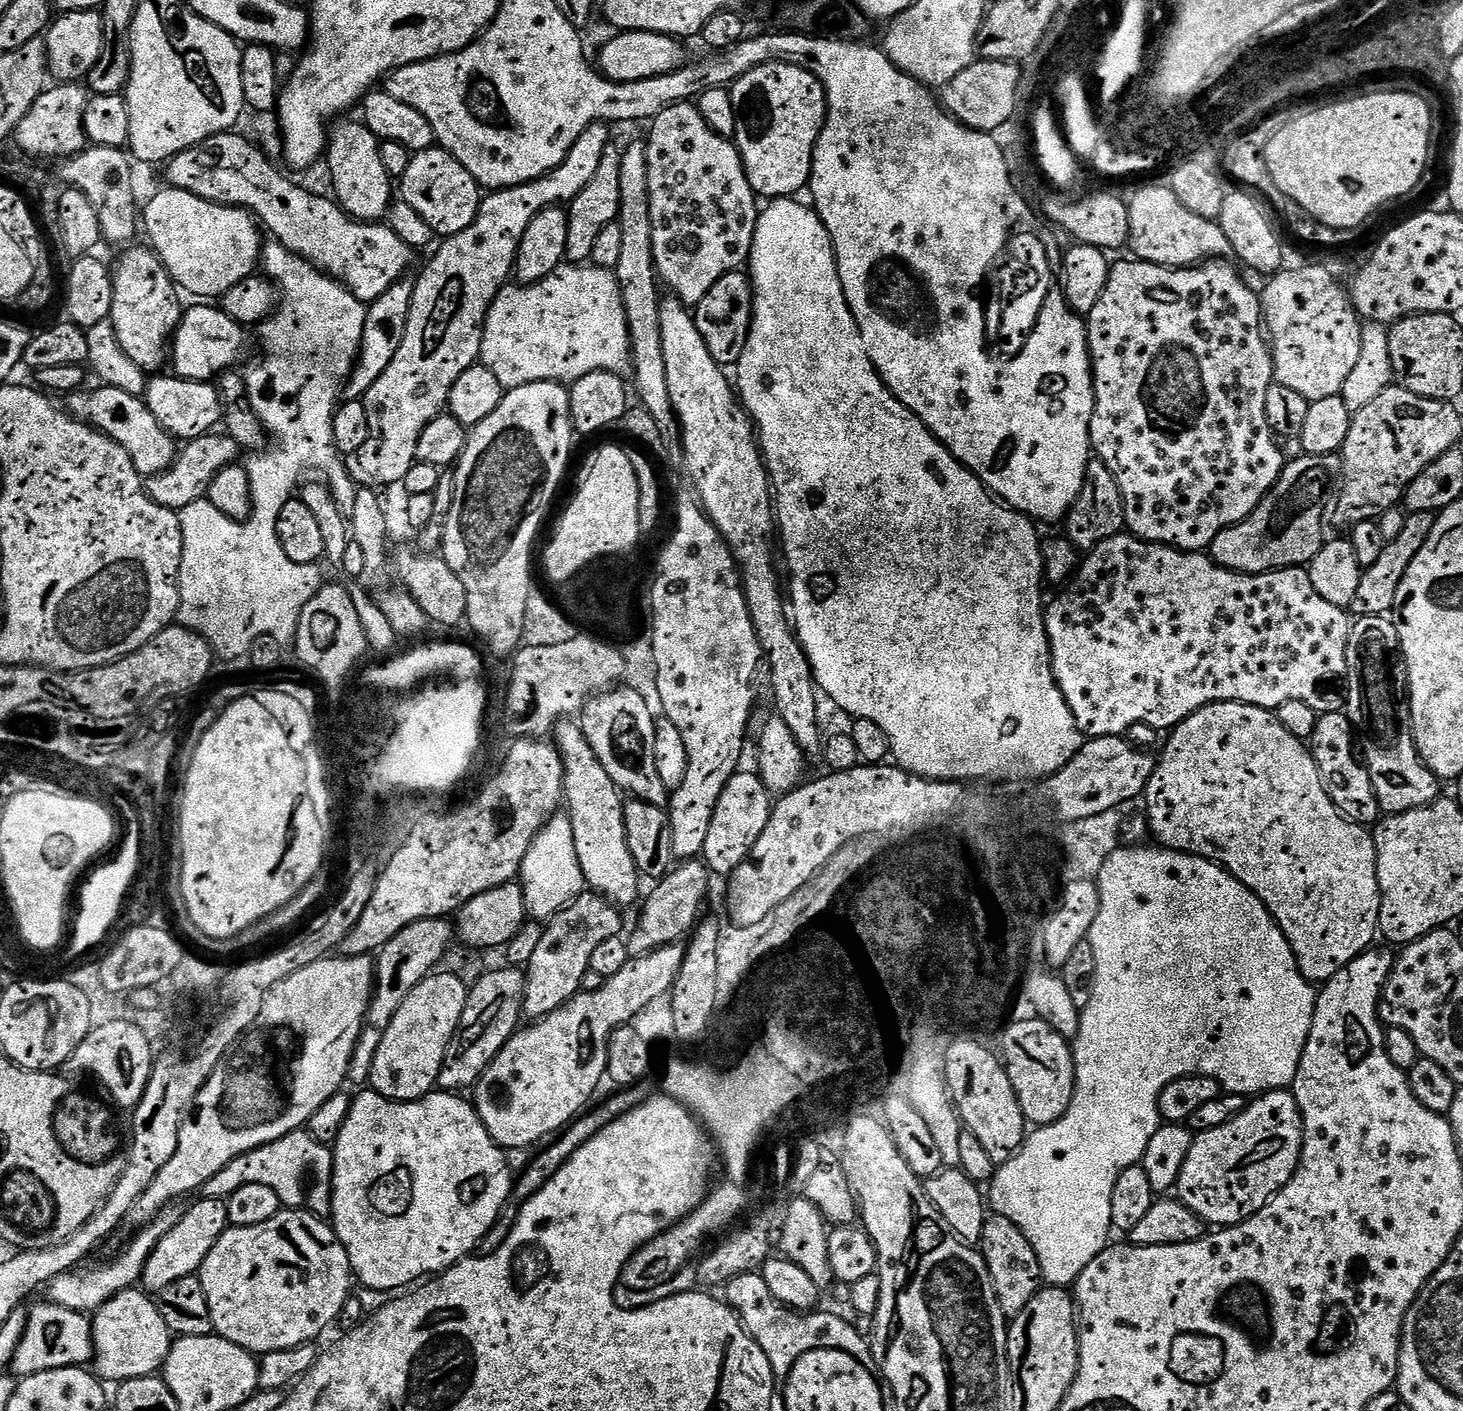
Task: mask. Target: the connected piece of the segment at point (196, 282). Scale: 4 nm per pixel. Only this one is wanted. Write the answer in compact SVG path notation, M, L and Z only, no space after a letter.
M164 186L161 192L156 192L149 198L148 205L146 205L145 208L143 205L142 208L142 228L143 231L144 228L148 231L148 236L152 239L152 241L150 241L151 247L166 266L166 270L171 274L174 283L183 289L185 293L188 291L190 295L196 296L192 298L212 298L208 296L222 298L226 294L226 290L230 290L230 286L238 286L238 282L242 282L248 276L253 275L253 273L257 271L258 265L262 260L262 239L260 240L262 228L253 213L249 212L246 208L229 208L227 204L215 204L209 200L203 200L181 188Z

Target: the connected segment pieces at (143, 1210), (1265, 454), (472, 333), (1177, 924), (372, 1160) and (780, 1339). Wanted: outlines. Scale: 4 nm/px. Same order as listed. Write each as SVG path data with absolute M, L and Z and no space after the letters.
M336 954L331 958L319 960L302 970L298 970L294 974L290 974L290 978L278 982L278 986L274 986L271 990L264 993L264 1001L258 1010L258 1018L254 1018L252 1027L236 1041L231 1050L225 1052L216 1070L210 1074L208 1081L196 1093L194 1107L191 1109L190 1115L185 1119L182 1130L178 1134L178 1150L174 1150L174 1158L170 1158L170 1162L166 1162L166 1166L162 1166L162 1170L158 1170L158 1178L154 1178L154 1182L150 1182L146 1194L142 1194L142 1198L138 1198L138 1202L134 1202L134 1206L128 1215L127 1223L129 1225L136 1224L135 1226L151 1224L156 1219L156 1215L164 1208L169 1207L173 1202L176 1202L179 1196L188 1196L191 1192L199 1193L203 1189L204 1184L210 1182L210 1178L214 1178L214 1174L222 1171L227 1164L234 1162L234 1158L254 1150L258 1146L266 1146L286 1134L301 1131L302 1126L307 1125L308 1119L314 1114L314 1110L318 1110L318 1106L325 1104L335 1092L341 1091L345 1087L344 1084L348 1080L348 1067L352 1061L352 1055L356 1049L360 1031L363 1030L368 1019L368 1005L372 1003L375 978L376 970L372 956Z
M1127 258L1128 260L1120 260L1111 265L1108 281L1106 282L1106 290L1102 290L1102 298L1098 298L1098 303L1094 305L1094 310L1090 310L1086 314L1086 323L1088 326L1088 353L1092 355L1092 385L1096 391L1096 405L1094 406L1094 414L1090 422L1090 438L1092 439L1092 451L1110 470L1110 474L1114 474L1114 478L1118 482L1118 490L1122 490L1122 498L1124 499L1124 522L1127 531L1133 536L1137 536L1139 540L1147 540L1150 544L1167 544L1169 548L1178 548L1189 552L1199 552L1201 550L1211 549L1214 538L1218 538L1218 534L1222 534L1222 530L1226 530L1230 526L1234 526L1238 522L1245 520L1247 516L1264 501L1273 486L1278 482L1281 470L1284 469L1286 456L1280 453L1277 437L1272 431L1270 422L1266 418L1266 390L1270 390L1270 386L1274 383L1273 377L1273 359L1272 349L1269 341L1266 339L1266 329L1264 315L1261 312L1261 297L1258 295L1257 289L1254 290L1242 277L1236 273L1236 268L1232 262L1225 262L1220 258L1213 258L1199 266L1191 268L1163 268L1160 264L1147 264L1144 260L1135 258Z
M604 122L591 124L570 146L570 154L554 170L545 176L534 178L525 184L515 184L512 188L498 188L489 191L480 201L480 209L474 222L466 230L447 237L444 244L432 256L432 261L424 268L420 277L415 277L416 289L410 302L410 314L406 322L406 334L402 338L402 346L398 346L398 354L394 354L394 362L386 366L382 378L370 386L364 395L366 414L370 422L370 438L366 438L366 446L353 456L347 457L346 467L352 481L360 488L383 490L391 484L403 485L406 474L418 463L418 438L422 438L422 430L434 422L448 407L450 390L466 370L470 370L480 360L480 347L484 337L484 323L488 317L490 306L501 288L513 279L516 267L516 255L522 246L522 238L526 230L530 230L530 222L542 214L547 208L559 208L571 205L582 190L594 178L598 171L598 162L602 162L602 154L610 146L608 140L609 125Z
M1120 846L1116 852L1110 854L1106 858L1105 864L1101 868L1098 877L1100 885L1100 905L1098 906L1098 918L1094 918L1094 926L1088 931L1087 943L1094 950L1094 966L1096 973L1092 979L1092 993L1090 994L1090 1002L1080 1013L1080 1032L1075 1036L1072 1044L1072 1057L1076 1063L1076 1089L1074 1090L1074 1098L1070 1102L1070 1106L1066 1110L1066 1114L1062 1114L1062 1118L1058 1118L1058 1122L1053 1124L1045 1124L1037 1127L1035 1130L1027 1133L1024 1144L1013 1154L1004 1164L999 1165L996 1173L992 1176L990 1187L987 1189L986 1196L990 1201L990 1208L997 1216L1005 1216L1010 1218L1010 1222L1014 1222L1014 1226L1018 1226L1022 1230L1022 1234L1026 1234L1026 1238L1030 1242L1030 1246L1034 1246L1034 1254L1038 1254L1038 1262L1040 1263L1040 1275L1045 1285L1067 1289L1069 1286L1075 1285L1076 1280L1082 1274L1082 1270L1086 1270L1086 1266L1090 1266L1090 1262L1094 1262L1094 1258L1098 1258L1098 1254L1102 1254L1104 1248L1109 1247L1110 1239L1108 1235L1113 1235L1112 1215L1110 1214L1110 1202L1114 1198L1114 1182L1118 1182L1118 1174L1122 1174L1122 1170L1137 1167L1143 1161L1146 1154L1146 1146L1150 1146L1150 1138L1154 1138L1154 1134L1161 1126L1160 1107L1158 1106L1158 1098L1162 1094L1162 1090L1166 1090L1166 1086L1170 1086L1170 1082L1174 1082L1178 1078L1186 1078L1187 1076L1209 1076L1220 1083L1224 1092L1233 1092L1239 1096L1247 1096L1255 1098L1263 1096L1265 1092L1279 1092L1281 1090L1291 1089L1294 1078L1298 1074L1298 1062L1302 1058L1302 1050L1308 1041L1310 1034L1310 1026L1314 1018L1314 1010L1316 1009L1317 989L1312 981L1305 978L1302 970L1298 970L1294 954L1290 950L1290 946L1286 942L1286 938L1282 934L1280 927L1276 925L1276 920L1266 910L1266 906L1249 890L1242 882L1238 882L1238 878L1234 878L1226 869L1220 867L1219 864L1213 864L1210 860L1204 860L1201 856L1191 856L1188 852L1173 852L1171 848L1163 846Z
M371 1090L353 1099L350 1114L346 1114L346 1122L342 1130L336 1135L336 1143L332 1148L332 1211L330 1223L336 1232L336 1237L342 1242L346 1254L350 1258L352 1275L363 1287L373 1288L378 1291L392 1291L407 1289L425 1278L435 1277L447 1268L453 1268L458 1261L471 1257L476 1251L476 1245L495 1220L499 1218L505 1203L512 1195L514 1172L509 1167L505 1156L505 1149L490 1138L482 1118L475 1107L463 1095L453 1094L443 1090L433 1090L420 1100L387 1100L382 1094Z
M759 1271L739 1274L726 1285L727 1301L735 1304L734 1311L740 1318L740 1323L754 1342L762 1347L762 1352L770 1361L772 1372L777 1381L787 1379L790 1370L798 1360L808 1354L812 1346L842 1346L856 1350L860 1356L872 1356L872 1350L867 1339L858 1334L852 1322L844 1321L840 1316L831 1316L821 1310L797 1310L788 1308L770 1294L770 1286L766 1286L763 1275Z

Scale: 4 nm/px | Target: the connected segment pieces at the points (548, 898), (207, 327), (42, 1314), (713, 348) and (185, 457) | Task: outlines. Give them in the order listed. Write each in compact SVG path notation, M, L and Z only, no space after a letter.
M557 814L536 835L518 877L524 891L528 915L531 919L547 922L585 891L582 866L578 866L578 850L574 848L572 820L567 814Z
M196 302L192 309L185 311L176 327L170 345L170 364L175 375L184 380L215 381L221 374L235 369L236 363L248 348L245 325L234 322L224 313L223 307L211 308L211 303Z
M51 1302L43 1303L27 1309L24 1333L20 1336L10 1363L11 1375L17 1378L42 1374L46 1370L84 1366L93 1359L91 1319L73 1308Z
M744 270L722 274L722 278L718 278L714 286L710 286L706 298L695 304L694 319L698 326L698 334L702 334L706 350L710 350L712 357L722 366L735 366L740 363L752 329L753 310L752 282L749 273Z
M211 432L205 436L187 441L179 451L175 463L167 472L145 479L145 491L156 504L163 508L179 512L192 502L203 499L209 490L210 482L229 465L235 463L240 449L231 436L219 432Z

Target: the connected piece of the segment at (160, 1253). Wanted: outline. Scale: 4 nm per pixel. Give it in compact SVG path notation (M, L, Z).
M200 1198L197 1204L190 1205L188 1209L185 1207L180 1221L157 1242L150 1258L146 1258L142 1277L143 1291L158 1294L166 1290L166 1286L178 1282L178 1278L197 1275L200 1267L204 1265L206 1254L214 1250L218 1238L222 1238L222 1234L227 1232L229 1227L228 1205L224 1200Z

